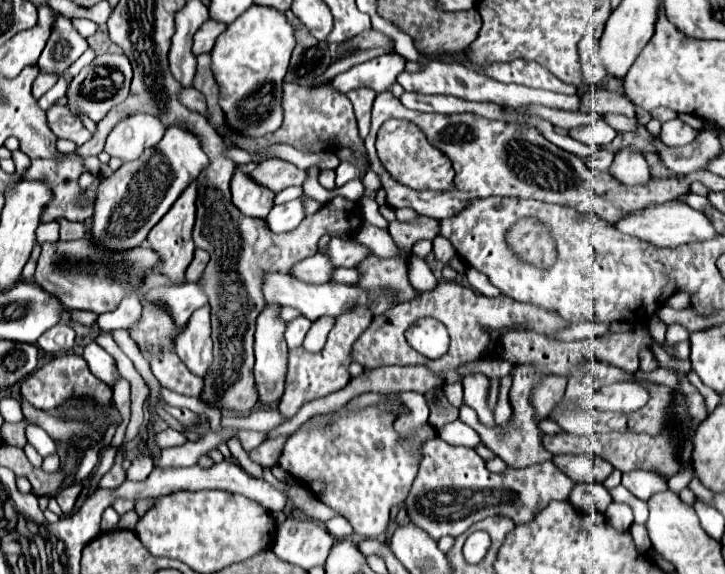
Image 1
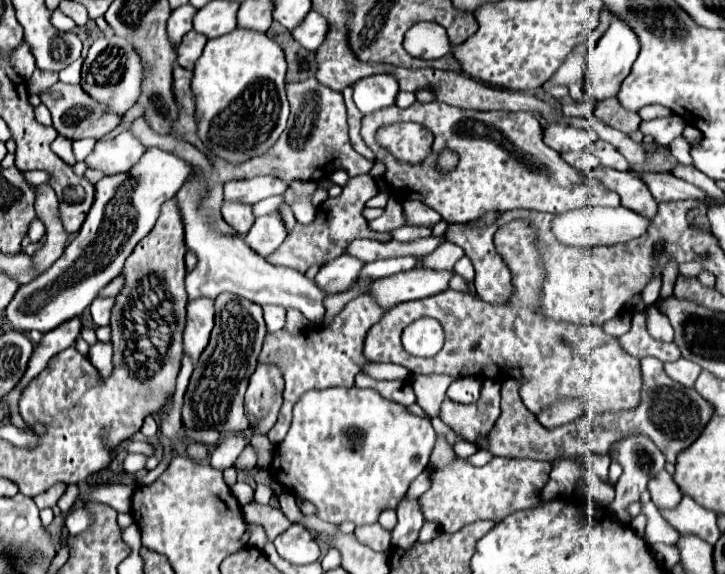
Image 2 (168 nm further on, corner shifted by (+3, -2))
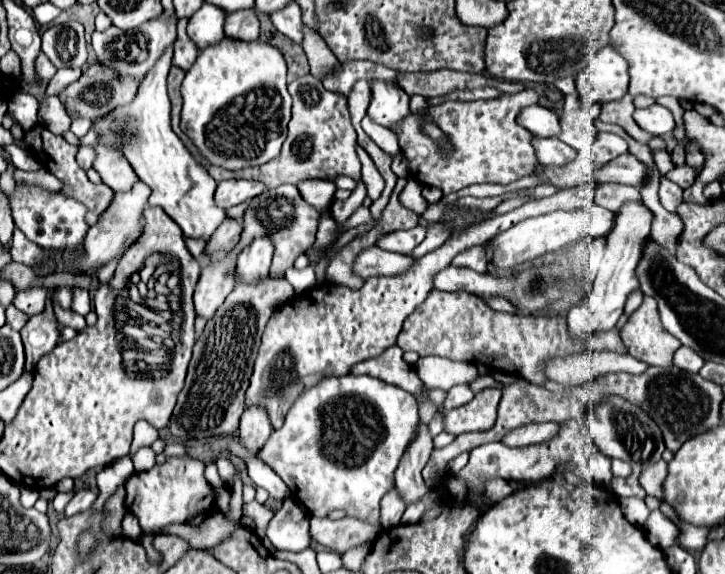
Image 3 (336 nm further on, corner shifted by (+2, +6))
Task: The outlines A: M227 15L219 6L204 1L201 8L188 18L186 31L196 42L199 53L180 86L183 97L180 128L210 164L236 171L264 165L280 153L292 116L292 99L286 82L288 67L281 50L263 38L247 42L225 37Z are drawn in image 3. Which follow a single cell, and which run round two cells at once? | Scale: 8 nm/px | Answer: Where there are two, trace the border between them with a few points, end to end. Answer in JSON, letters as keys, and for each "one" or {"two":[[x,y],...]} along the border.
{"A":{"two":[[226,37],[212,43],[199,49]]}}

